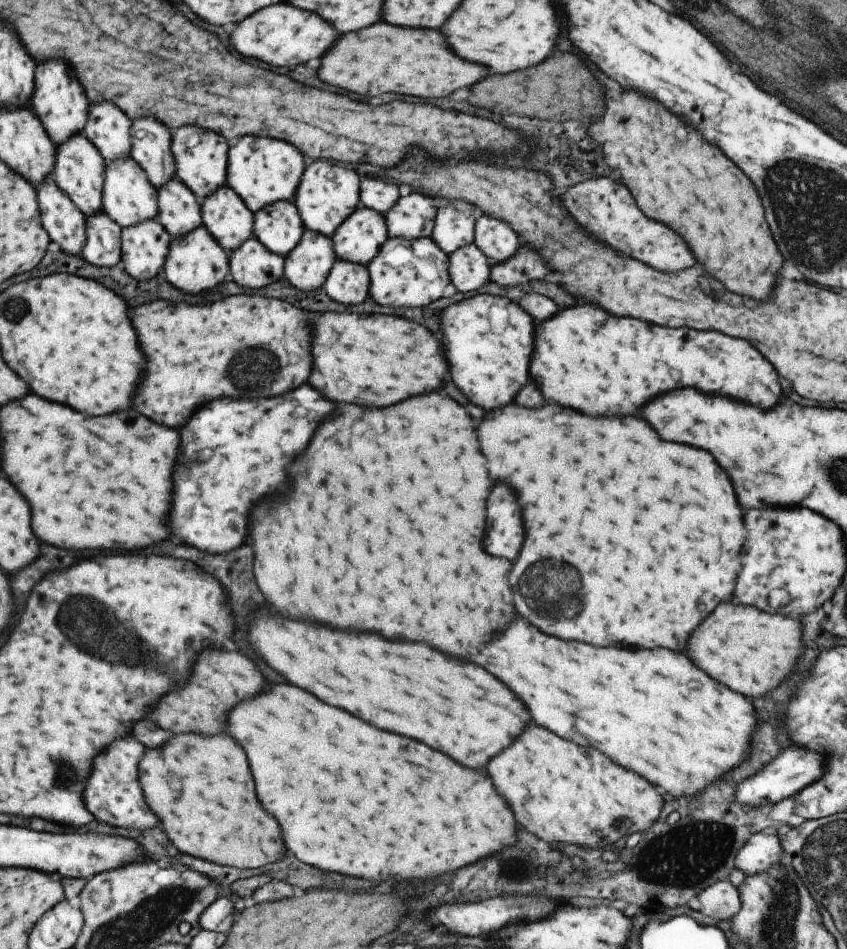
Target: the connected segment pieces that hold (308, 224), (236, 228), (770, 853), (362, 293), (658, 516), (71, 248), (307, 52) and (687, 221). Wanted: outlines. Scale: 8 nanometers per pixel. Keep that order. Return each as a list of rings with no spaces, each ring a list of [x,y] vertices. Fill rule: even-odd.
[[[318,160],[312,166],[308,164],[302,180],[294,192],[293,203],[296,205],[300,218],[307,231],[332,237],[336,228],[360,206],[360,180],[352,166],[344,166],[338,162]]]
[[[225,185],[201,202],[203,226],[228,254],[253,237],[254,213]]]
[[[754,834],[748,843],[737,853],[735,866],[746,876],[760,875],[781,864],[784,854],[780,834],[764,836]]]
[[[334,262],[323,288],[342,304],[362,304],[368,298],[370,278],[366,266],[354,262]]]
[[[508,404],[500,408],[500,412],[490,412],[488,418],[478,428],[482,452],[488,458],[488,466],[492,476],[496,474],[498,480],[508,482],[522,506],[524,512],[524,530],[526,540],[518,560],[508,574],[510,586],[516,588],[514,604],[520,616],[524,616],[530,624],[540,628],[544,634],[558,636],[562,640],[580,640],[594,646],[638,646],[638,648],[670,648],[670,650],[684,650],[690,634],[700,626],[700,622],[712,614],[712,610],[722,604],[730,602],[734,596],[736,576],[740,572],[740,550],[746,544],[746,530],[742,522],[742,508],[736,500],[732,482],[728,474],[716,464],[716,460],[700,450],[686,444],[664,442],[658,438],[654,428],[646,420],[638,420],[636,416],[626,418],[590,418],[576,410],[562,408],[558,404],[546,404],[542,408],[522,408],[516,404]],[[556,564],[560,564],[560,576],[566,576],[566,592],[562,592],[560,584],[556,584]]]
[[[52,173],[42,185],[36,186],[36,190],[42,226],[50,234],[50,241],[59,244],[61,251],[68,255],[76,256],[81,254],[87,244],[87,218],[85,215],[76,208],[72,200],[54,183]]]
[[[280,2],[258,10],[254,16],[238,22],[230,34],[232,46],[242,56],[254,56],[272,66],[296,66],[308,60],[320,58],[336,40],[336,30],[312,12],[294,8],[292,4]]]
[[[624,90],[620,100],[606,96],[606,112],[588,126],[588,134],[602,148],[606,164],[620,170],[622,182],[634,194],[638,208],[646,216],[660,220],[680,232],[702,264],[706,258],[706,272],[716,276],[728,290],[742,296],[764,300],[772,292],[776,272],[780,270],[784,258],[776,248],[764,218],[760,196],[754,190],[750,178],[718,146],[706,142],[690,124],[682,122],[668,108],[664,108],[664,104],[634,90]]]

